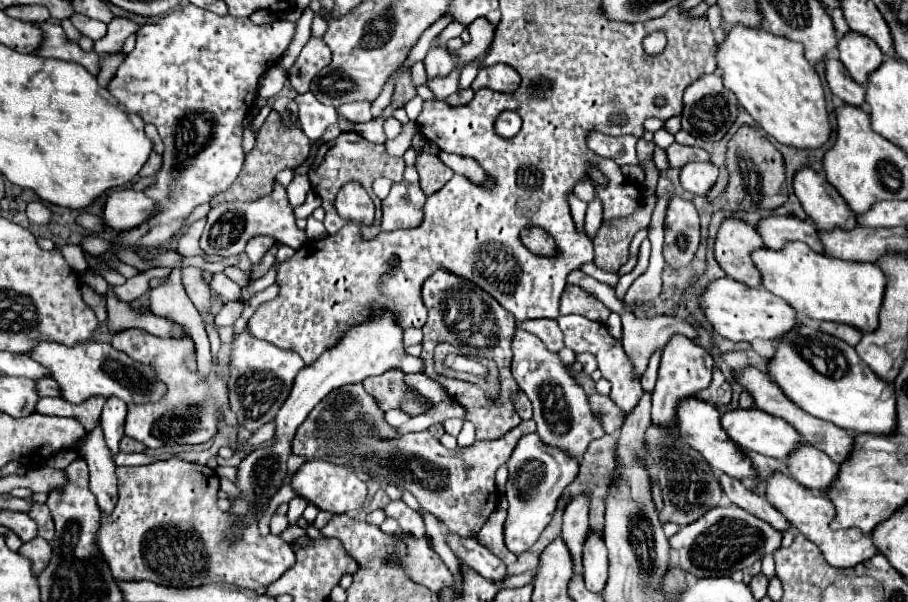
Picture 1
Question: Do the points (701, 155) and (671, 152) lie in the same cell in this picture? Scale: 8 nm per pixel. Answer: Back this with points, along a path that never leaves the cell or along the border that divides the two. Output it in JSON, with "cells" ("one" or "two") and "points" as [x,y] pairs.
{"cells":"one","points":[[686,152]]}

